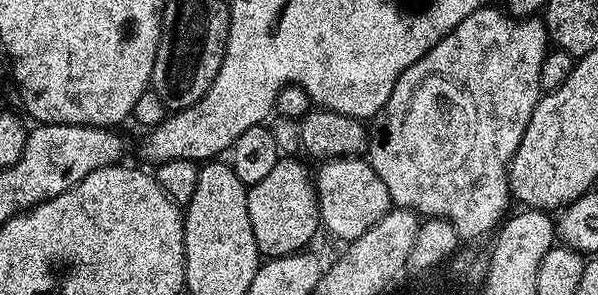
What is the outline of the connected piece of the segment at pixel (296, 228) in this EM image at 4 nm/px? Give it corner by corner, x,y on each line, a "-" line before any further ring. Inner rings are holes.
293,156
278,157
275,168
271,168
271,172
267,172
267,176
263,176
263,180
259,180
247,190
247,212
251,216
251,228
255,236
255,244
257,251
266,259
285,258
289,254
304,251
308,247
305,245
316,236
317,230
322,229
321,209
317,203
314,175
311,170
309,174
308,168
297,161
301,160

